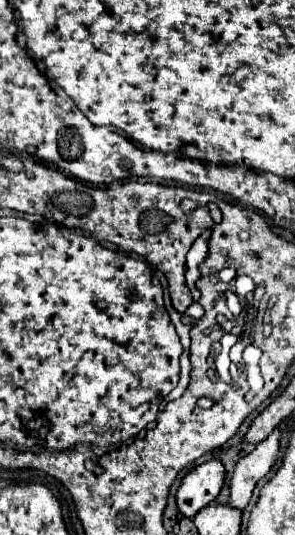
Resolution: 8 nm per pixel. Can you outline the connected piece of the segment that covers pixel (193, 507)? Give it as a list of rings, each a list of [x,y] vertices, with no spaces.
[[[219,459],[197,465],[185,475],[177,491],[177,507],[185,517],[197,515],[205,505],[209,505],[221,491],[225,483],[225,467]]]

